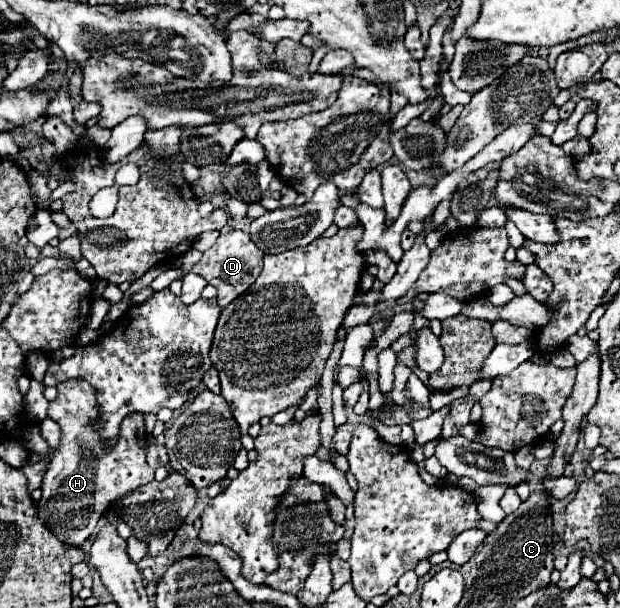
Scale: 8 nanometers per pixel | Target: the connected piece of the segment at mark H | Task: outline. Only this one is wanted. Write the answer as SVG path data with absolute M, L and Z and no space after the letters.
M69 380L61 382L57 390L57 400L49 404L49 418L59 422L63 438L43 476L43 496L37 508L41 522L45 524L45 528L51 528L49 532L53 532L57 540L81 548L83 542L93 534L97 520L111 506L111 502L151 482L155 468L145 462L147 434L141 414L129 414L121 424L117 444L111 450L103 452L101 440L91 426L97 418L97 400L93 388L85 384L85 380Z

